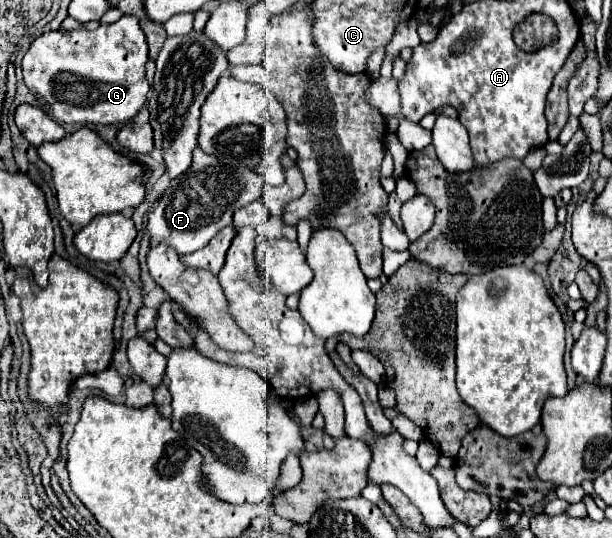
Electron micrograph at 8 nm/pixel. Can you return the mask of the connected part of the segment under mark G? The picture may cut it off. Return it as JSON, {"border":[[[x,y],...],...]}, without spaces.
{"border":[[[136,16],[98,26],[94,32],[46,32],[22,58],[24,84],[46,100],[50,116],[60,124],[126,124],[146,102],[150,84],[144,78],[148,44]]]}

